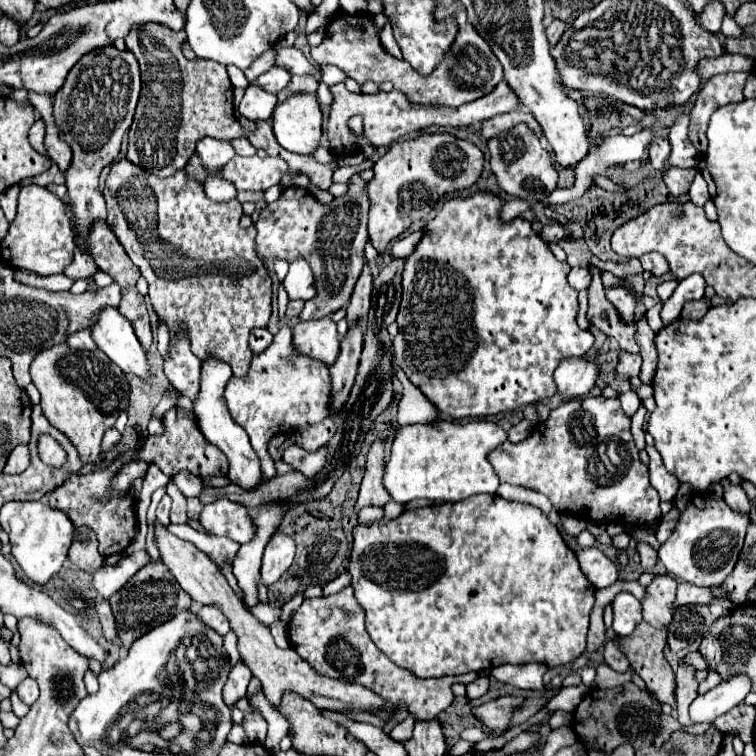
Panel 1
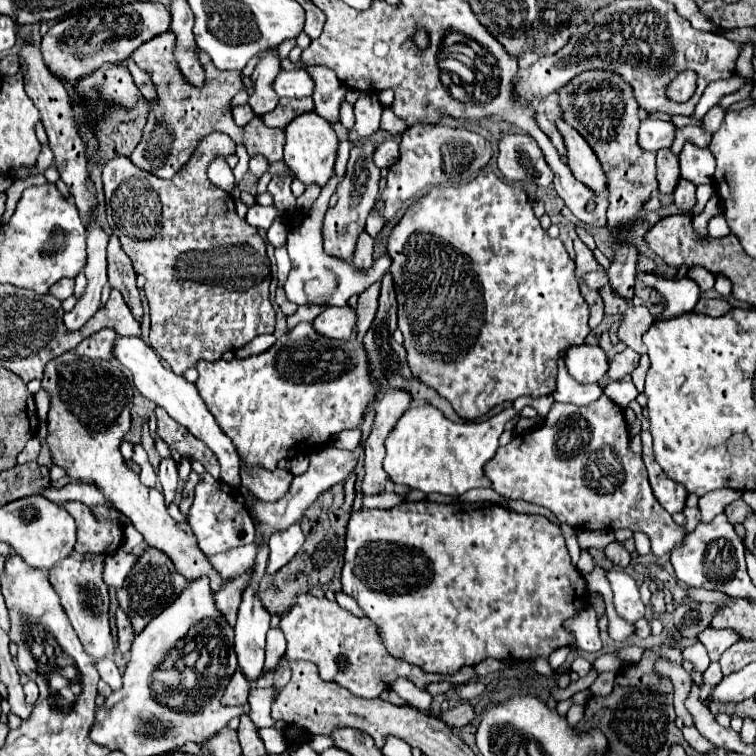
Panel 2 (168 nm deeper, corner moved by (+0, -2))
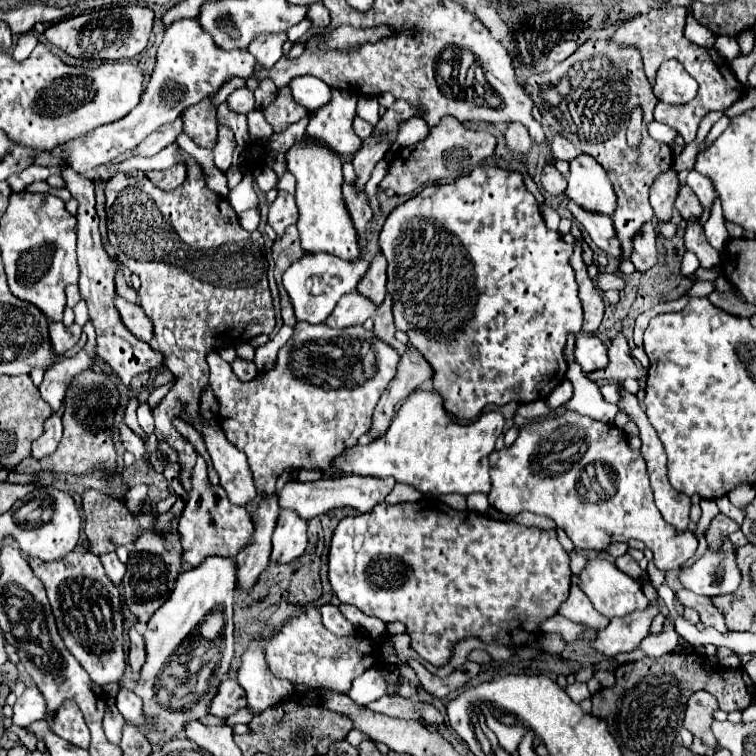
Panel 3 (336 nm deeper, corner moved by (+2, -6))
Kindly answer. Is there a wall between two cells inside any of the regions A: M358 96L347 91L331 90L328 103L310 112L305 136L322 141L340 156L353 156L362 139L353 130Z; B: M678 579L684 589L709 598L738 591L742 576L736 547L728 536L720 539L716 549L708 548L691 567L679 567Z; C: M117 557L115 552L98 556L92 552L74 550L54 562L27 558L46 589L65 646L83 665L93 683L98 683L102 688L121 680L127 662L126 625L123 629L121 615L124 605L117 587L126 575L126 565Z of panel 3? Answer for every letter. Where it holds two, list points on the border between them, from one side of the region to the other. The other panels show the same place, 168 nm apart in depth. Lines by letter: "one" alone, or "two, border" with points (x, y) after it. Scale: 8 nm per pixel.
A: one
B: one
C: two, border (100, 556), (100, 563), (104, 568), (106, 576), (116, 586)

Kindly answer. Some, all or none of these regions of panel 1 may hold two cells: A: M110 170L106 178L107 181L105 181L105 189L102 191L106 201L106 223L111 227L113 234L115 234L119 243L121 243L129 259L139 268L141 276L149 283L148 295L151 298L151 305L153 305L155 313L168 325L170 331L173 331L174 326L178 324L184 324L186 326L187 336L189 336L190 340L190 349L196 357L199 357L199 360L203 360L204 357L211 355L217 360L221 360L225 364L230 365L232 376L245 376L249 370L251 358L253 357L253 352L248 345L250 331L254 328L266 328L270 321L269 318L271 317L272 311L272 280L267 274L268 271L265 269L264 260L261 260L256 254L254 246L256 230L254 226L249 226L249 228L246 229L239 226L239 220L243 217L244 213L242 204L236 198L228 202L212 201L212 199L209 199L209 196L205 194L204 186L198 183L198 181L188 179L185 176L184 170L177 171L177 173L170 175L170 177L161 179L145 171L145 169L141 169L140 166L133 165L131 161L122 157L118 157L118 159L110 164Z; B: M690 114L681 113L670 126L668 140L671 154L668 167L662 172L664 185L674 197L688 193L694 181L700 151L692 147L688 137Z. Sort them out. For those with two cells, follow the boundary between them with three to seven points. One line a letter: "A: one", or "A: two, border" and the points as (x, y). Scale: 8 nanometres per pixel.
A: one
B: two, border (668, 166), (673, 165), (695, 169)

